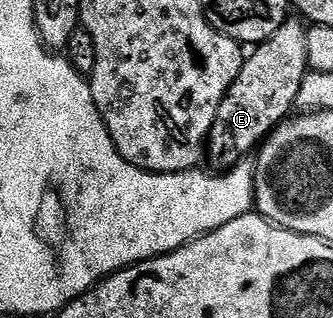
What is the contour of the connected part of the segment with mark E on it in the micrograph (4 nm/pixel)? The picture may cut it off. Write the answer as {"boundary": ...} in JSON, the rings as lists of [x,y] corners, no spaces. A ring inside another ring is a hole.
{"boundary":[[[286,19],[285,24],[279,26],[279,30],[275,30],[275,34],[271,34],[271,38],[256,45],[246,55],[245,65],[239,70],[239,78],[235,78],[235,82],[231,82],[223,102],[219,102],[219,114],[215,114],[215,122],[211,126],[207,141],[207,164],[210,169],[226,172],[227,169],[235,167],[240,160],[246,159],[278,124],[288,120],[294,111],[299,98],[299,90],[303,86],[310,67],[307,58],[309,28],[304,19],[293,19]]]}

